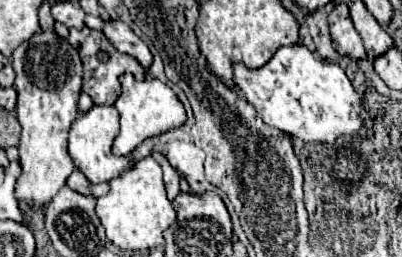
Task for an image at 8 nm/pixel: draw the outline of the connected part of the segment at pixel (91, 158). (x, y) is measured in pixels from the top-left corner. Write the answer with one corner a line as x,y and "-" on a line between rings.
92,106
88,112
78,116
68,134
68,152
74,160
74,166
90,182
108,182
132,166
132,158
118,158
110,152
114,138
118,136
118,110
114,106

